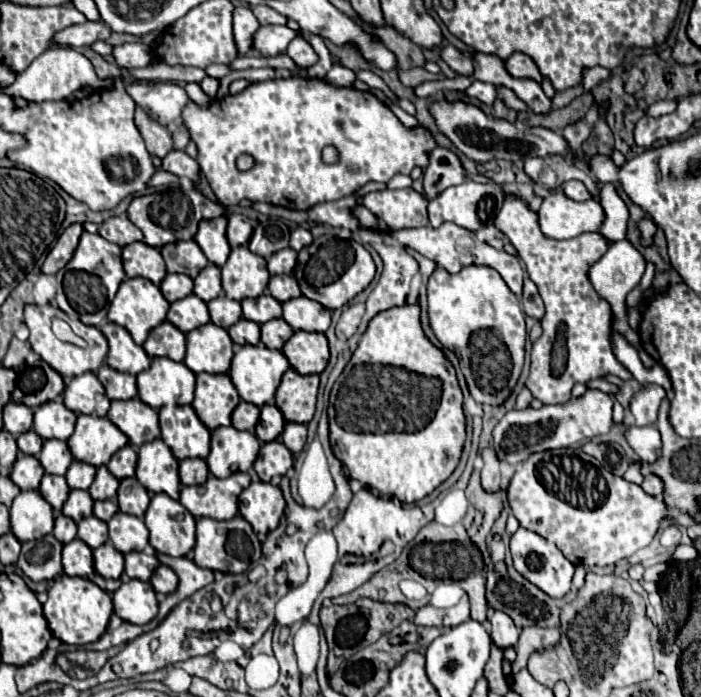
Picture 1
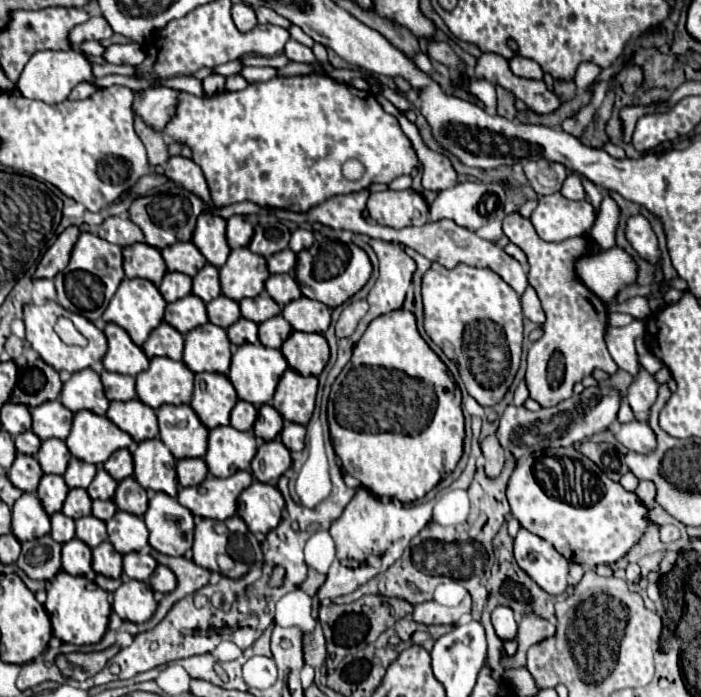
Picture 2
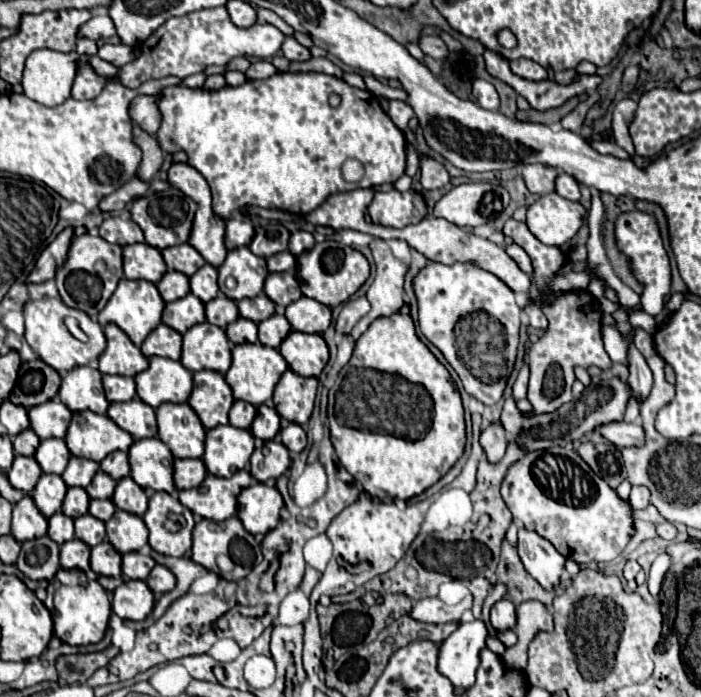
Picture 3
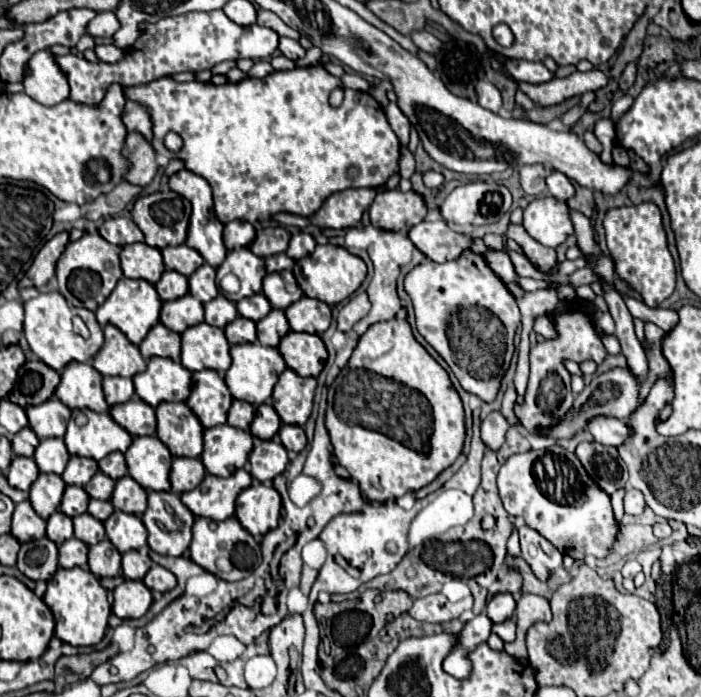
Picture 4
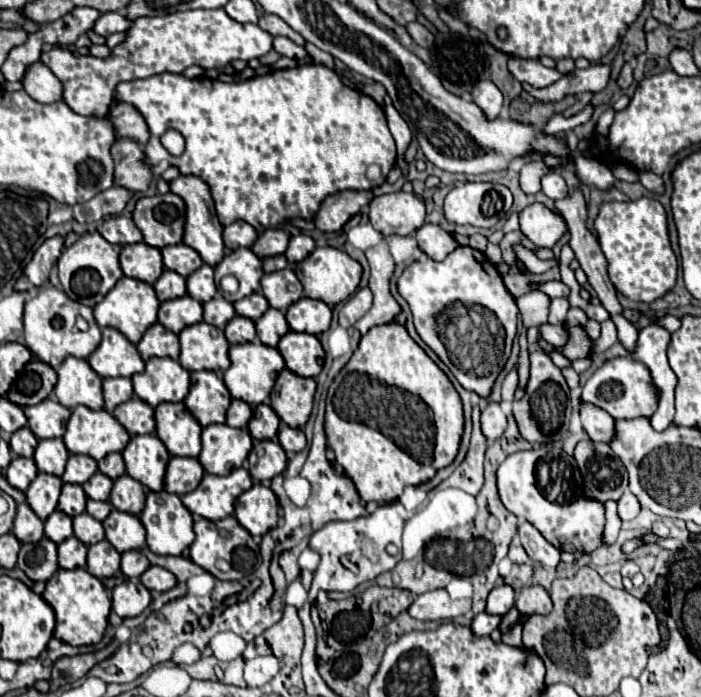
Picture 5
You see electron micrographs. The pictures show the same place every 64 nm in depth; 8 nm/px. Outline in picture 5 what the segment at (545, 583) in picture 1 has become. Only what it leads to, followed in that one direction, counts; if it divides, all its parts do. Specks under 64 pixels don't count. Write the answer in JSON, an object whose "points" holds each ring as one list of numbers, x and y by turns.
{"points":[[522,522,518,526,518,536,526,554,544,566,556,566,560,562,560,550,556,550,530,522]]}

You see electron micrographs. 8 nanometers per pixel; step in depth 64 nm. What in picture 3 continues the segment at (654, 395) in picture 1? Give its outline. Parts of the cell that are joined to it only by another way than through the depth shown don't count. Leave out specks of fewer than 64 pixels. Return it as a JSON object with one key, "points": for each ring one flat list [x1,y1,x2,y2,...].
{"points":[[634,342,628,344,628,386,632,390,634,396,638,396,640,400,646,398,646,394,650,394,650,386,652,386,652,370,646,364,646,358,640,354,640,350,634,346]]}

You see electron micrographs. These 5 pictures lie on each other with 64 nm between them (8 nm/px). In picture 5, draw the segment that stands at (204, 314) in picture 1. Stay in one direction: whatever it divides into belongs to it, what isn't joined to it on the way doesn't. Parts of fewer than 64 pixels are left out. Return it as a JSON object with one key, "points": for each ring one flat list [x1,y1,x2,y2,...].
{"points":[[190,296,166,300,160,304,158,322,178,334,182,328,198,324,202,320,202,304]]}

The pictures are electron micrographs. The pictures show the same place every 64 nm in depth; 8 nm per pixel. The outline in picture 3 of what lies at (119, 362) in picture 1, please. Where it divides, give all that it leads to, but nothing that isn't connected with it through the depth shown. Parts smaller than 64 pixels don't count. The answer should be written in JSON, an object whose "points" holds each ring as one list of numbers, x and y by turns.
{"points":[[106,324,104,334,106,350,98,358,98,370,102,374,136,376,138,372,148,368,148,360,144,358,140,348,134,346,116,324]]}

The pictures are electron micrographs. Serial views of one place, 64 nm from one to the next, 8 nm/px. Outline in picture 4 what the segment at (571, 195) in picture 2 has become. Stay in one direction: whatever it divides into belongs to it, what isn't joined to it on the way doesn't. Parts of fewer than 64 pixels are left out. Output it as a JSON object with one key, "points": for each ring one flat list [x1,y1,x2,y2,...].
{"points":[[554,170,548,178,546,178,546,186,548,186,548,192,550,192,550,196,554,196,556,200,560,200,560,202,568,202,572,196,574,196,574,186,568,182,568,178,562,174,562,172,558,172,558,170]]}

